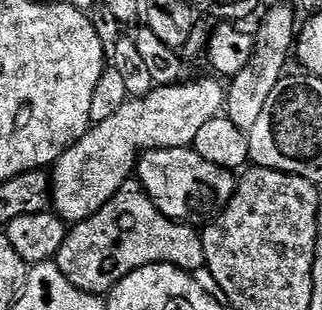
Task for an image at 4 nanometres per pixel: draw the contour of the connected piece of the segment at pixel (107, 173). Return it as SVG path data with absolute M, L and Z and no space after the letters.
M212 78L157 86L143 98L132 98L122 104L110 120L95 123L51 167L51 205L55 213L68 224L84 222L97 214L115 196L118 188L133 177L137 162L145 151L191 147L198 131L209 120L221 117L225 109L225 87L220 87L220 82Z

